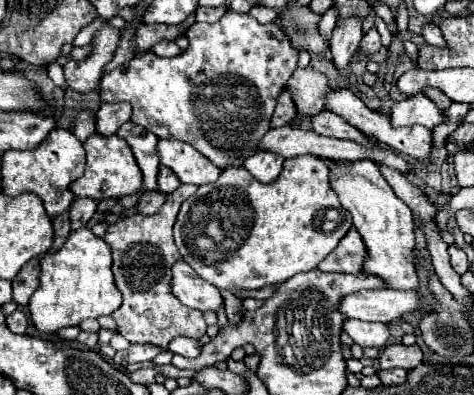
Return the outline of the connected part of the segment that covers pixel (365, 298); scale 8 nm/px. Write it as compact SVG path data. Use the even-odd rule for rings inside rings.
M364 290L348 294L340 300L338 310L344 318L388 324L420 308L420 296L414 290Z

